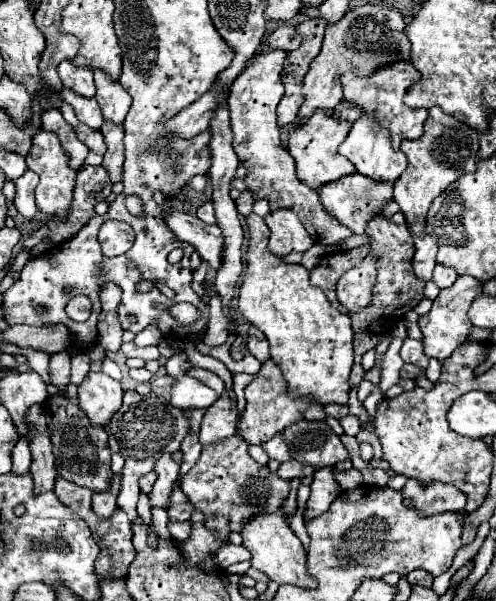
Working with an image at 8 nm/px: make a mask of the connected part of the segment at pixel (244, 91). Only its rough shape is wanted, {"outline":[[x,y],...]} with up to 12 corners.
{"outline":[[284,50],[262,52],[228,96],[246,184],[316,242],[352,236],[296,178],[276,106]]}

